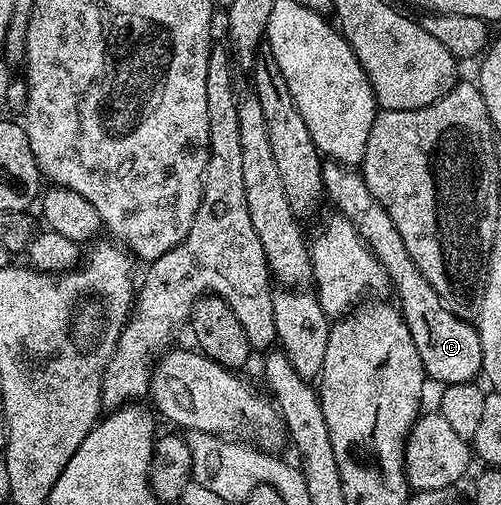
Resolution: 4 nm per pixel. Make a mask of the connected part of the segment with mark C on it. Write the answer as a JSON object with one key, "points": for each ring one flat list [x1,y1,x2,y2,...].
{"points":[[328,159,322,164,322,183,327,200,332,200,340,208,337,209,339,216,345,217,356,228,360,238,368,244,368,250,386,271,389,286,393,290,396,288,396,295,400,299,398,308,404,314,406,327,410,327,410,335,414,339,414,347,418,347,425,374,431,380,433,377,440,381,441,386,475,382,484,367,482,343,475,324,455,317,432,290,430,283,426,283,422,271,418,271,414,259,410,259,410,251,406,251,406,243,402,243,402,235,398,235,394,219,390,219,382,203,370,195,370,187,366,187,363,176,349,166]]}

